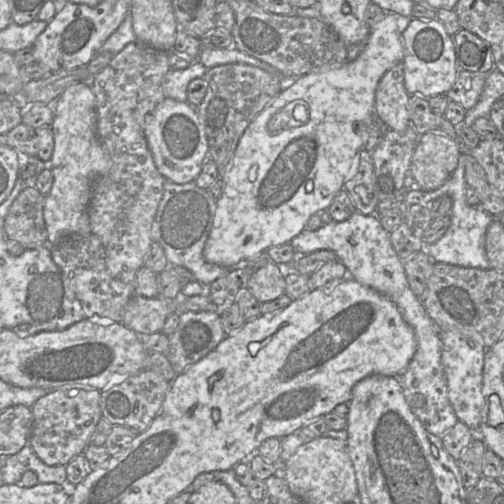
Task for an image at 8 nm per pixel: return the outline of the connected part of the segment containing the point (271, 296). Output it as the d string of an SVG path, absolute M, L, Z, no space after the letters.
M270 262L253 271L249 278L248 288L260 303L275 300L285 294L286 281L281 267Z

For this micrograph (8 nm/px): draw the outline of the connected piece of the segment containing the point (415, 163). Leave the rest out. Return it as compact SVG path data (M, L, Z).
M435 133L421 135L410 164L416 188L439 188L455 171L460 155L459 141Z

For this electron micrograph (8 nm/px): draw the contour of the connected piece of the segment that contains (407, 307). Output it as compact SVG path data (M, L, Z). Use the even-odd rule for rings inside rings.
M355 211L344 221L336 222L332 220L329 224L322 225L315 231L308 229L303 230L298 236L292 239L290 244L298 256L307 255L320 250L331 250L335 252L338 256L338 260L347 268L349 277L386 295L398 307L404 320L414 331L417 340L417 350L407 369L401 375L395 377L398 377L402 385L406 402L412 413L429 433L442 439L442 437L454 427L458 418L448 398L447 382L441 362L442 344L439 330L428 316L419 297L411 290L404 271L403 261L395 252L390 240L390 233L383 228L377 215L364 215Z

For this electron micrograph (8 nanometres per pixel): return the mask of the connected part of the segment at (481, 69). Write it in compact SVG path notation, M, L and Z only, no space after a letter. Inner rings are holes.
M462 28L452 37L458 72L489 73L494 68L492 50L486 41Z

